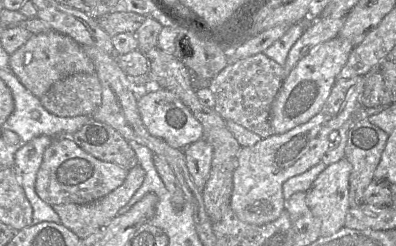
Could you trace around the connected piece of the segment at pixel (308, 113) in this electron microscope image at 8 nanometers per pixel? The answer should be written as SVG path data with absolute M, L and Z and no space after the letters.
M337 36L311 50L295 65L272 104L270 125L274 134L285 133L306 123L322 109L353 48L349 40Z

